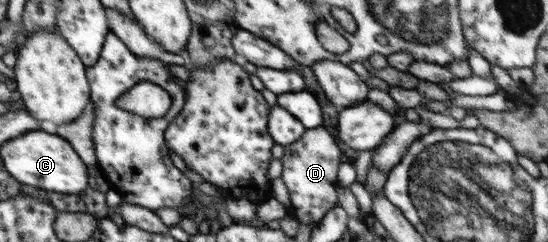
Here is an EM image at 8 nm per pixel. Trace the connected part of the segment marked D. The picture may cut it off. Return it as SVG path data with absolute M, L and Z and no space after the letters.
M323 127L306 129L305 133L293 143L285 146L282 157L283 170L281 179L289 191L291 205L287 210L287 224L305 223L311 226L318 225L329 209L338 203L338 167L341 163L341 149L337 139Z

